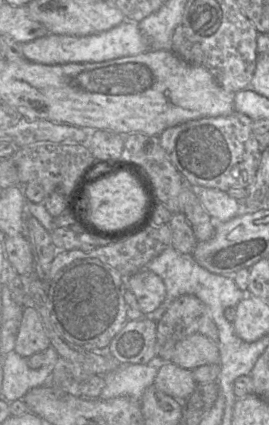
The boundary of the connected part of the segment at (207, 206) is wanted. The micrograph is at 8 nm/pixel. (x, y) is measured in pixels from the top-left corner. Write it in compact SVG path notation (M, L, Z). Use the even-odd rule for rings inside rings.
M194 187L204 209L215 223L231 220L241 212L241 203L215 188Z

